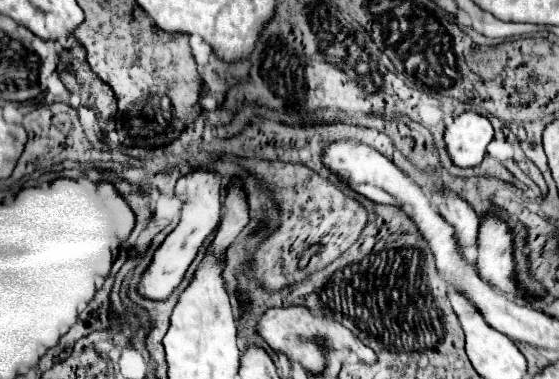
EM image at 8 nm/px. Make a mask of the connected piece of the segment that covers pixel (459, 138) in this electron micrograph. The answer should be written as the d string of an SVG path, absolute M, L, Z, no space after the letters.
M466 110L446 126L446 146L456 166L468 168L482 162L488 142L494 138L494 130L488 118Z

